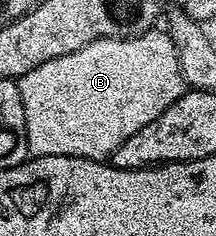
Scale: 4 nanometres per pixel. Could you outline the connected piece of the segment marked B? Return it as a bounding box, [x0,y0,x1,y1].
[17,29,187,161]

